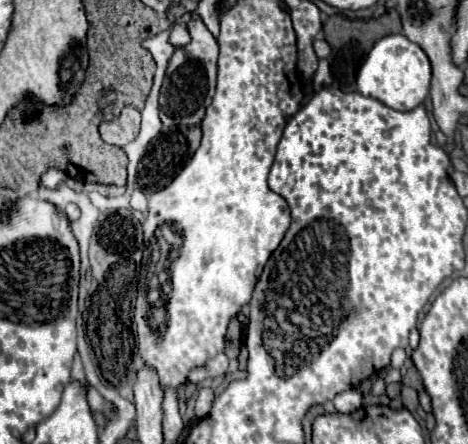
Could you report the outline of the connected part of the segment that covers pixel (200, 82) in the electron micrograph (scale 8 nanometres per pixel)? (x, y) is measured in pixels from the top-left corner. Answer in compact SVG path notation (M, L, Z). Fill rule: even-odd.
M191 19L187 23L191 33L191 43L187 47L177 47L169 59L169 67L165 71L165 81L159 95L159 111L161 121L167 127L173 125L197 125L203 119L205 107L211 103L215 85L217 85L217 55L219 45L215 37L209 33L203 21Z

